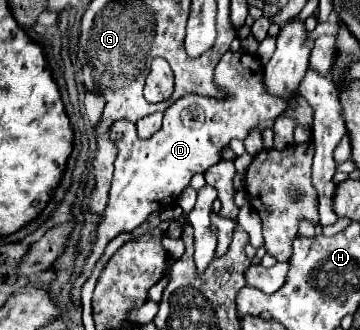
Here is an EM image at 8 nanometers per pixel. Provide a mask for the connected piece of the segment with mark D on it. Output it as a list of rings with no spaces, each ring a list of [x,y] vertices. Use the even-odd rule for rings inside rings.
[[[243,50],[235,52],[233,68],[231,68],[233,72],[229,72],[229,76],[233,76],[233,82],[227,84],[227,86],[233,84],[233,90],[229,90],[227,98],[185,96],[177,100],[165,112],[163,128],[151,138],[147,140],[139,138],[135,124],[129,120],[119,120],[111,124],[109,140],[117,148],[115,172],[113,172],[113,182],[109,190],[107,208],[103,210],[101,220],[97,224],[97,234],[95,234],[91,254],[83,264],[81,276],[73,282],[73,288],[71,288],[71,302],[75,308],[81,306],[83,284],[89,280],[95,264],[99,262],[107,244],[115,236],[119,236],[121,232],[133,232],[137,226],[141,226],[147,220],[147,216],[153,210],[175,202],[177,196],[183,192],[183,188],[189,184],[193,174],[205,172],[207,168],[219,162],[219,152],[231,142],[231,138],[245,140],[249,130],[255,126],[259,126],[261,130],[271,128],[275,118],[287,108],[285,100],[269,96],[263,86],[253,86],[253,88],[241,86],[245,82],[251,82],[251,80],[245,80],[245,74],[251,72],[245,68],[247,66],[243,60],[245,54],[247,52]]]

